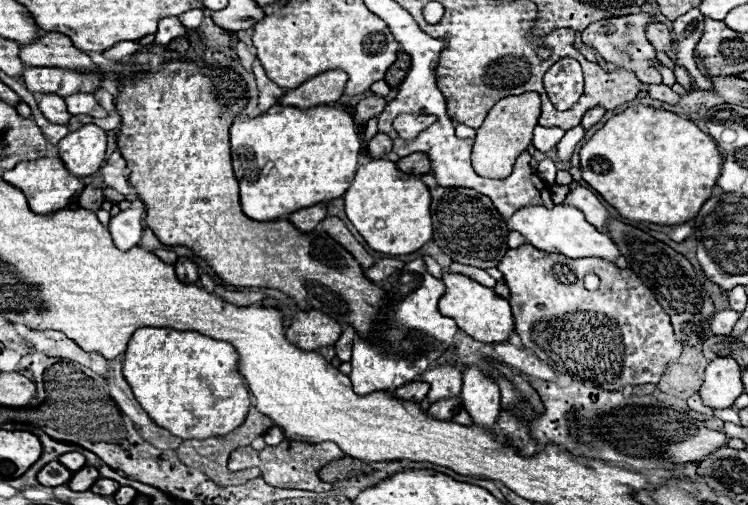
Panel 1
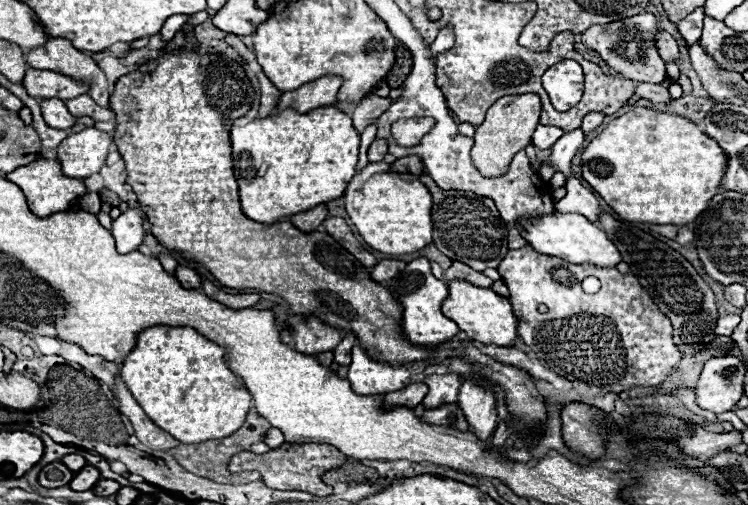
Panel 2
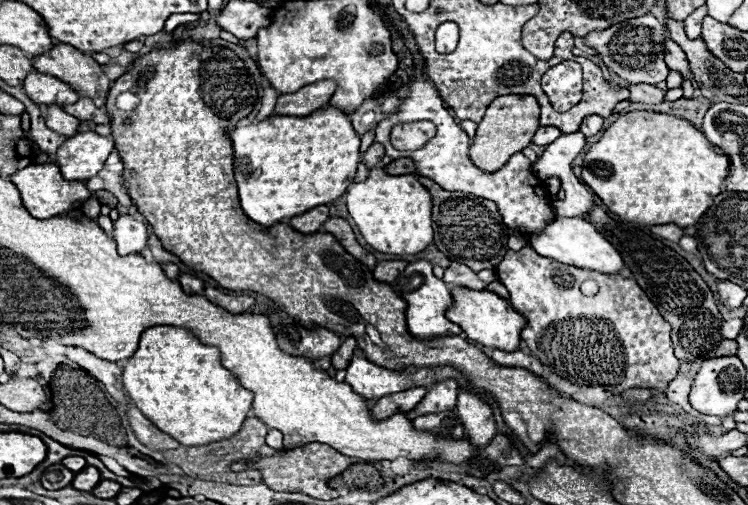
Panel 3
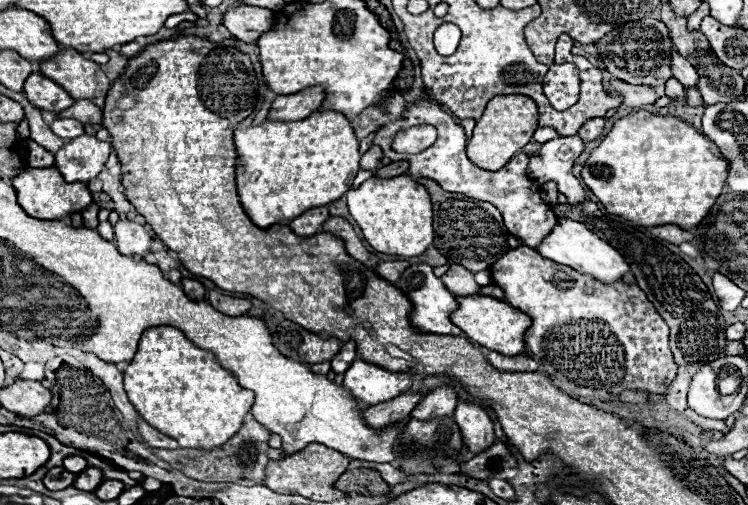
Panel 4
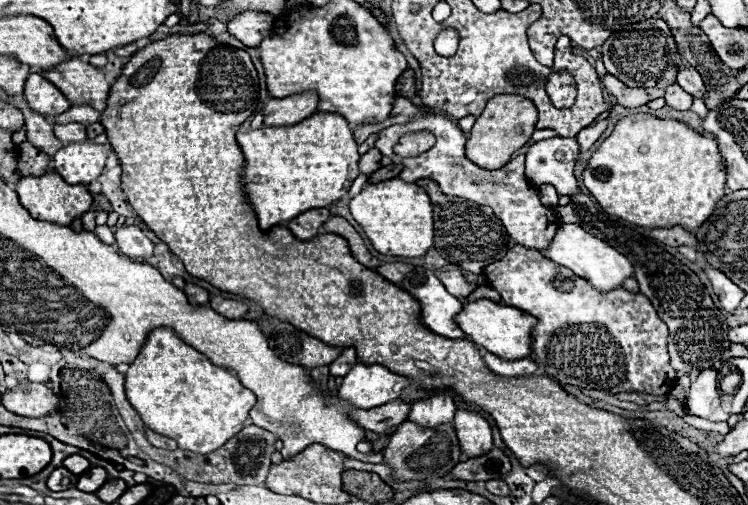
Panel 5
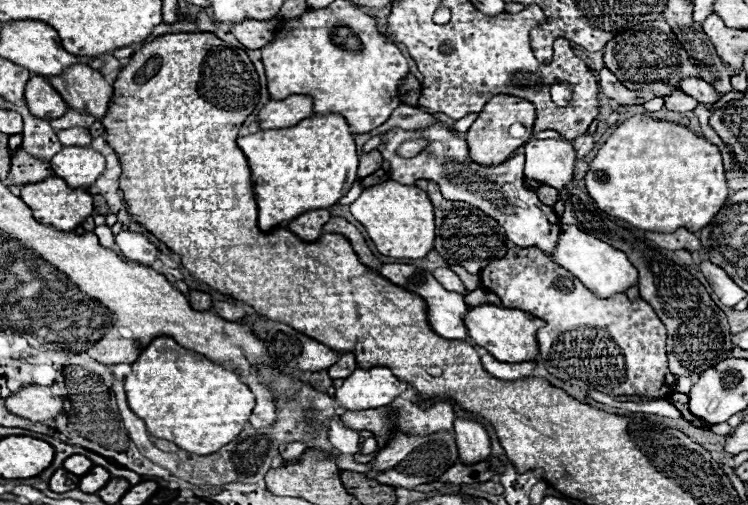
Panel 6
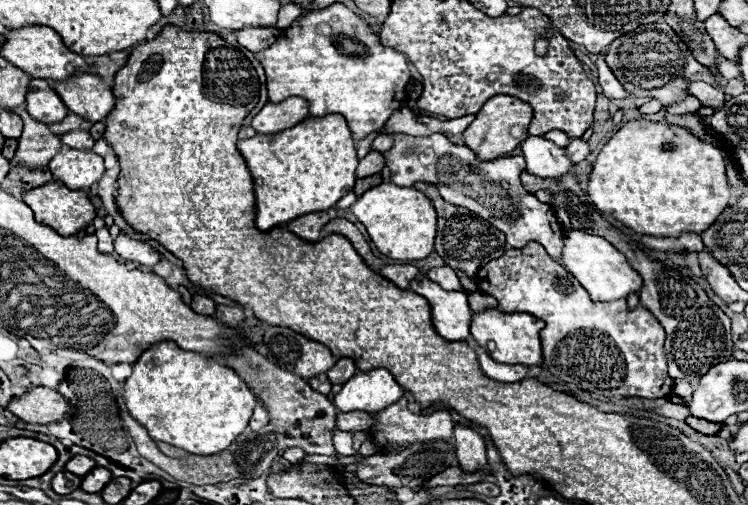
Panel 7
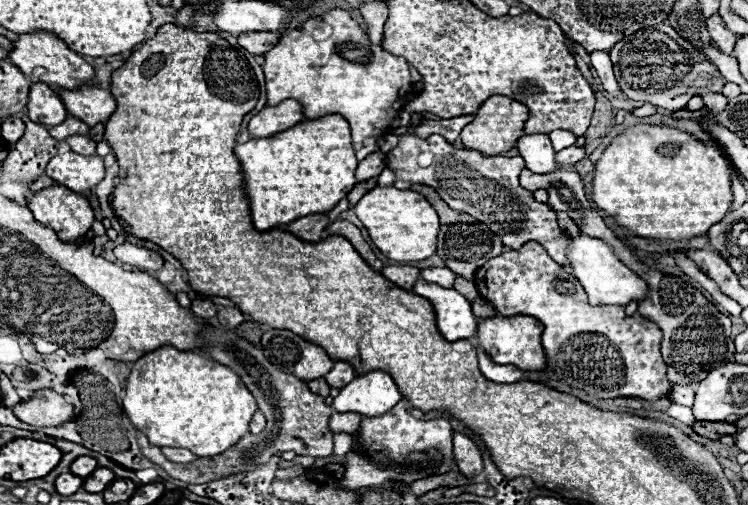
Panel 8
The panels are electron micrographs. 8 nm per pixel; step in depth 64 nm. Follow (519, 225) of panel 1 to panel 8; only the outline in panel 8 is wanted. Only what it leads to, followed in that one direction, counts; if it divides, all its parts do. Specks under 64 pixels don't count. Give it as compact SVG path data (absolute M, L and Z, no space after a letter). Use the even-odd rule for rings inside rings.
M586 234L572 236L572 244L568 246L566 256L576 278L584 286L592 306L600 306L600 304L626 306L630 300L642 300L648 290L646 282L638 274L634 274L626 264L622 264L622 260L614 254L614 250L600 238L588 238Z

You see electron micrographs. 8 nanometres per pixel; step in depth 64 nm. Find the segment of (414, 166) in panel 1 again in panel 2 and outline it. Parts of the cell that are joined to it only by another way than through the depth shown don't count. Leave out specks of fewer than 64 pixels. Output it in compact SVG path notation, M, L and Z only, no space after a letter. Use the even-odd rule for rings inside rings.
M404 156L404 158L398 158L398 160L392 164L392 170L420 176L420 174L424 172L424 164L422 164L420 156Z

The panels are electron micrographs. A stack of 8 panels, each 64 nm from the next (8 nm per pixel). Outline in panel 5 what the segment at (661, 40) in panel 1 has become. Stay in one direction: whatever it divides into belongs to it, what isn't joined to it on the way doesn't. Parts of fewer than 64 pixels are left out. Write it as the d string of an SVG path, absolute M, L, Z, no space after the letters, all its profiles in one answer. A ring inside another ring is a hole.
M686 66L686 68L680 68L678 70L680 74L676 74L676 82L688 92L688 94L692 94L692 96L696 96L696 98L702 98L704 96L704 82L702 82L702 78L700 78L700 74L692 68L692 66Z

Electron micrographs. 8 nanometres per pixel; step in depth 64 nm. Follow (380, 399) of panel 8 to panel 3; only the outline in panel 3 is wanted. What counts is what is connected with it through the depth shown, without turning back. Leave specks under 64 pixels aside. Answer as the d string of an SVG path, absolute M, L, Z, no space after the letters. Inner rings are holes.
M360 350L354 352L350 366L346 368L346 382L356 394L362 394L366 400L378 400L386 394L396 394L412 388L412 374L416 368L388 370L378 364L372 364L364 358Z

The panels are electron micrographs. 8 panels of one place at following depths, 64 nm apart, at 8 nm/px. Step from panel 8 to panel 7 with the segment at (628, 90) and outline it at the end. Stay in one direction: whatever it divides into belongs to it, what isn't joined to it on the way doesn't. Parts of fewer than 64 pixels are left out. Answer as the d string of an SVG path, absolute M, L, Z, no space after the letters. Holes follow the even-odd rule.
M654 22L646 26L638 26L636 30L616 38L608 46L606 62L620 78L622 86L628 90L634 98L658 98L662 106L668 106L680 98L688 96L688 84L692 80L702 80L712 86L716 86L716 80L712 78L710 70L706 66L700 66L692 52L686 48L686 44L676 36L676 32L666 22Z

